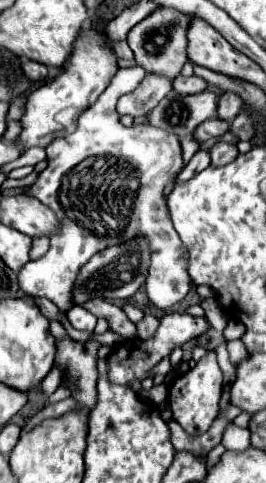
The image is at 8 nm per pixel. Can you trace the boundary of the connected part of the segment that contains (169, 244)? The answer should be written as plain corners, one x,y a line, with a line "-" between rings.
141,67
119,69
107,85
107,89
99,95
99,99
79,117
77,129
65,137
53,139
53,143
47,147
49,169
39,173
35,185
27,189
27,195
37,197
41,203
55,211
55,215
61,219
61,233
51,237
51,249
47,251
47,255
23,265
23,269
19,271
19,287
31,297
51,299
57,307
61,307
61,311
69,311
73,307
71,291
75,287
79,269
103,247
125,243
135,235
143,235
151,243
151,267
147,277
149,301
159,309
171,309
177,303
181,303
189,291
191,279
187,275
187,265
181,259
183,249
169,219
169,209
161,197
165,183
175,179
183,167
179,139
151,125
123,127
119,123
119,113
115,109
119,97
133,91
143,81
143,77
145,71

